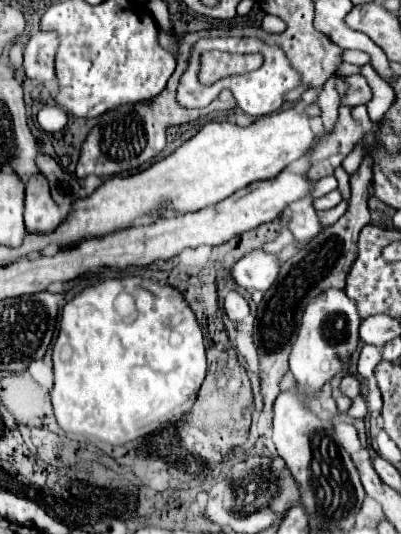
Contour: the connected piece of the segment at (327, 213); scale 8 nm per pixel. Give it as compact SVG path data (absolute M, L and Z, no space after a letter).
M343 200L341 204L337 204L335 208L331 208L331 210L323 210L323 212L317 212L319 214L319 220L321 220L321 224L323 226L331 226L331 224L335 224L345 212L347 212L347 206L349 206L349 202L347 200Z

